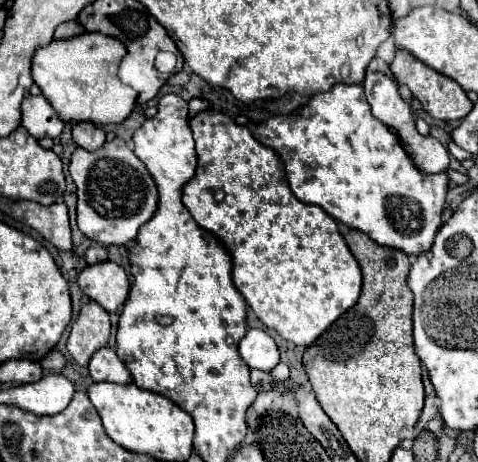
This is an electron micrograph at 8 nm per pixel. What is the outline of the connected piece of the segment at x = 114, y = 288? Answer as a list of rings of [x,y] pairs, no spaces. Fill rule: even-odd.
[[[113,261],[89,265],[79,275],[79,287],[85,295],[97,301],[105,311],[117,313],[121,311],[131,283],[125,269]]]

